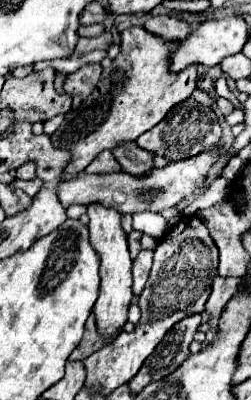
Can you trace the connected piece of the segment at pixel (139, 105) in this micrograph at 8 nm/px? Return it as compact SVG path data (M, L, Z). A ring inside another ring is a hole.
M132 25L122 31L120 55L108 69L102 71L100 83L82 105L66 113L64 123L52 135L56 147L72 151L72 163L66 167L70 175L86 169L96 155L104 149L116 147L122 141L134 141L144 131L152 129L164 115L196 89L196 65L188 65L180 73L170 71L170 57L180 41L168 41L160 35L146 31L142 25Z

